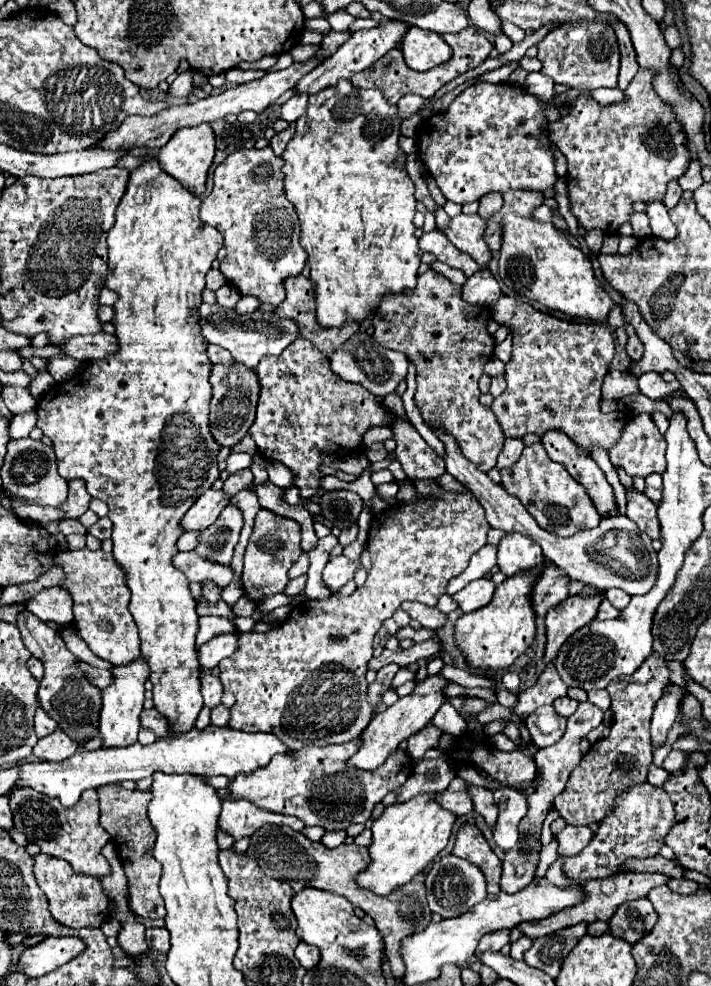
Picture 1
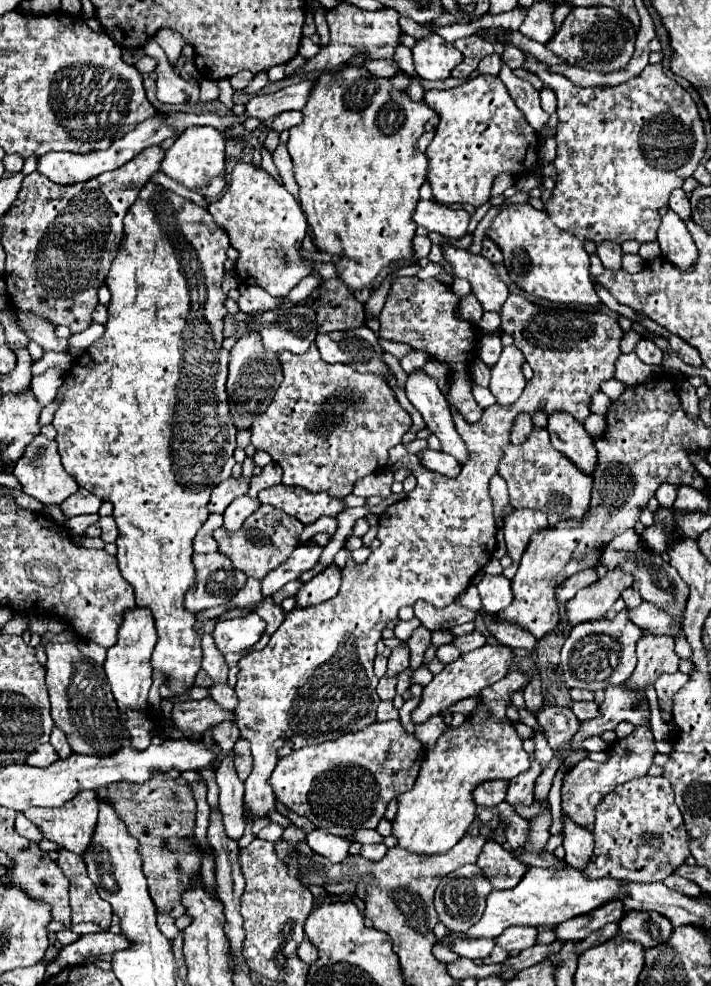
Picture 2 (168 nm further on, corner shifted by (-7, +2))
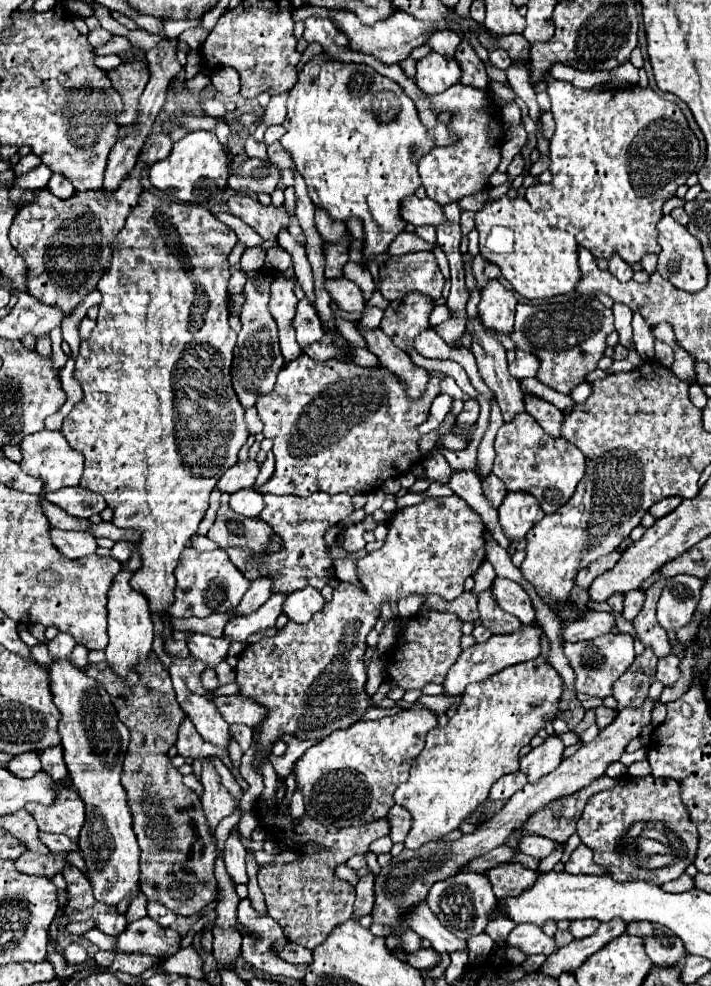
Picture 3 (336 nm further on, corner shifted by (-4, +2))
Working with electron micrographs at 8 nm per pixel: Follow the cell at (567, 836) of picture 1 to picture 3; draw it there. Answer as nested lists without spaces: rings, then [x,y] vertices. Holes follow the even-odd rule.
[[[579,844],[573,850],[571,858],[565,862],[565,870],[569,874],[605,874],[603,866],[595,864],[593,850],[589,846],[585,846],[585,844]]]

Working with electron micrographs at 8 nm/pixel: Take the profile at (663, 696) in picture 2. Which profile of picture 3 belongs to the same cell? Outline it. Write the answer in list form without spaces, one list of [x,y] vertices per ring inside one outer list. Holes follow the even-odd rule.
[[[667,656],[667,658],[659,660],[657,672],[655,672],[657,682],[661,682],[663,686],[671,686],[679,680],[679,676],[681,676],[681,672],[679,672],[679,658],[677,656]]]

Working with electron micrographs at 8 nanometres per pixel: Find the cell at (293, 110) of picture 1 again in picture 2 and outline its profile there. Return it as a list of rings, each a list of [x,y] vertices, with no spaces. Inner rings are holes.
[[[282,112],[280,116],[274,118],[272,130],[284,132],[284,130],[290,130],[292,126],[296,126],[296,122],[302,122],[302,112]]]

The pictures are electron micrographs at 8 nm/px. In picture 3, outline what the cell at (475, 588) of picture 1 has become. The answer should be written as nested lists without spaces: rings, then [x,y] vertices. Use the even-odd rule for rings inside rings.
[[[495,578],[491,584],[491,596],[501,610],[517,616],[523,624],[533,624],[535,610],[531,606],[529,594],[521,588],[521,584],[507,578]]]

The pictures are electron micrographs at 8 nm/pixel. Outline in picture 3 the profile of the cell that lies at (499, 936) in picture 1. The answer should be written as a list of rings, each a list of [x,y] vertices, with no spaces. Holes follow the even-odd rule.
[[[517,924],[509,938],[507,938],[507,946],[515,946],[521,952],[529,954],[553,954],[555,948],[555,940],[549,938],[547,934],[543,934],[543,930],[535,924]]]

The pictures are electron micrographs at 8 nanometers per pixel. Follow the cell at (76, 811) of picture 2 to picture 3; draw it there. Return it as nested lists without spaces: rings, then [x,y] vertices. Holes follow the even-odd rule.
[[[75,788],[61,790],[59,798],[51,806],[27,804],[25,810],[31,812],[31,816],[37,820],[39,830],[51,834],[65,834],[77,842],[85,818],[85,806],[79,794],[75,794]]]

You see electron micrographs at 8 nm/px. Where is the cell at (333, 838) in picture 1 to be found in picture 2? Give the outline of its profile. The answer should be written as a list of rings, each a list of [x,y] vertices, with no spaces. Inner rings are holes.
[[[314,830],[308,834],[306,838],[310,850],[314,854],[320,854],[320,856],[326,856],[330,862],[342,862],[346,856],[348,856],[348,842],[344,838],[338,838],[338,836],[332,836],[332,834],[326,834],[324,830]]]

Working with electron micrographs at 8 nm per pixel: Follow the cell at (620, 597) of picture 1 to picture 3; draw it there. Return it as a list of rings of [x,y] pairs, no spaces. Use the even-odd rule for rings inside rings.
[[[633,590],[633,592],[627,592],[625,594],[625,600],[623,600],[623,618],[633,622],[633,618],[639,614],[639,610],[643,608],[643,602],[645,602],[645,592],[643,590]]]

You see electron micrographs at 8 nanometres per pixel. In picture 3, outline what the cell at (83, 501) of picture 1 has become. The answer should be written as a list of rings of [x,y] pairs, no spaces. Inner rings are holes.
[[[81,486],[63,488],[55,494],[47,494],[45,498],[75,518],[91,518],[93,514],[101,514],[101,510],[107,506],[101,494],[89,492]]]

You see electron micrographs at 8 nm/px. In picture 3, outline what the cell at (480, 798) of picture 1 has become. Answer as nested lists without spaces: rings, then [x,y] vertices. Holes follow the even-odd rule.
[[[525,834],[519,838],[517,842],[517,848],[523,852],[523,854],[529,854],[533,858],[547,858],[553,850],[555,850],[555,842],[545,838],[545,836],[537,836],[537,834]]]

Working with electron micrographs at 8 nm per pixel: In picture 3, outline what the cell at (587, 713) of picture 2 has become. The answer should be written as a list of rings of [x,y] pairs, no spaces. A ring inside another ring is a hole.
[[[605,706],[593,708],[593,712],[595,712],[595,724],[597,724],[599,728],[605,728],[605,726],[609,726],[609,724],[613,722],[613,718],[617,716],[617,714],[615,714],[615,710],[611,710],[611,708],[605,708]]]

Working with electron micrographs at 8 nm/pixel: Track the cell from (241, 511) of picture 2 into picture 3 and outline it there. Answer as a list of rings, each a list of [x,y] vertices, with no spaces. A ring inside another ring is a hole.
[[[245,488],[239,490],[235,494],[231,494],[229,500],[229,508],[235,510],[241,516],[259,516],[263,510],[265,502],[263,502],[263,494],[259,494],[255,488]]]

